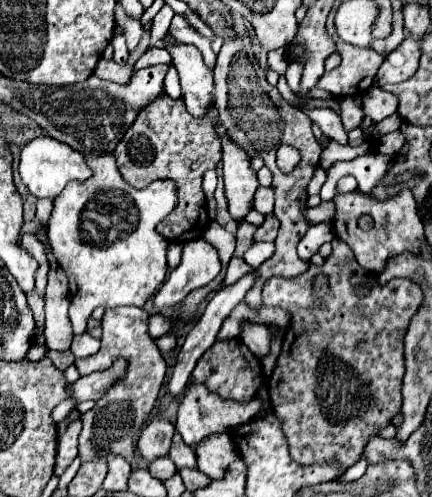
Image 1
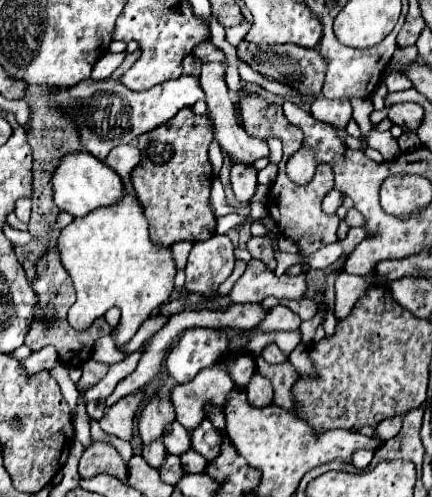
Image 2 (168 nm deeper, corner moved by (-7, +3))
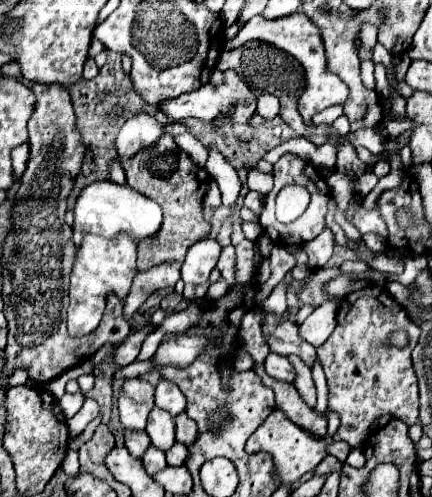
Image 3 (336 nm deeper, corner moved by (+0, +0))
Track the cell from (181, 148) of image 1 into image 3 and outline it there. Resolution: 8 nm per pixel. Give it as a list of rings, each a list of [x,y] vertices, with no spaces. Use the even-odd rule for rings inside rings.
[[[182,121],[164,125],[164,133],[160,139],[152,145],[148,145],[144,151],[136,153],[132,159],[122,161],[122,167],[126,171],[126,183],[140,191],[144,197],[156,201],[164,211],[164,221],[160,225],[160,231],[152,235],[150,239],[140,241],[138,245],[138,271],[148,271],[154,265],[160,265],[164,261],[184,261],[184,255],[188,247],[210,233],[210,225],[202,217],[202,199],[208,191],[210,175],[204,167],[196,165],[190,155],[180,149],[174,141],[176,135],[186,133],[188,127]]]

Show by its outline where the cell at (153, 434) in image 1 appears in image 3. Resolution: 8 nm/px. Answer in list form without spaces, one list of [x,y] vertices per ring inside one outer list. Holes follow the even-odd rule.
[[[126,379],[118,397],[122,427],[132,431],[144,431],[152,407],[154,387],[144,379]]]

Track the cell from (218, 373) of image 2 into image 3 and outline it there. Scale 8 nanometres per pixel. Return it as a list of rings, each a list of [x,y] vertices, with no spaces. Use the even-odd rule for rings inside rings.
[[[162,379],[156,385],[156,407],[168,411],[172,417],[180,415],[186,411],[186,399],[184,393],[176,387],[176,383]]]

